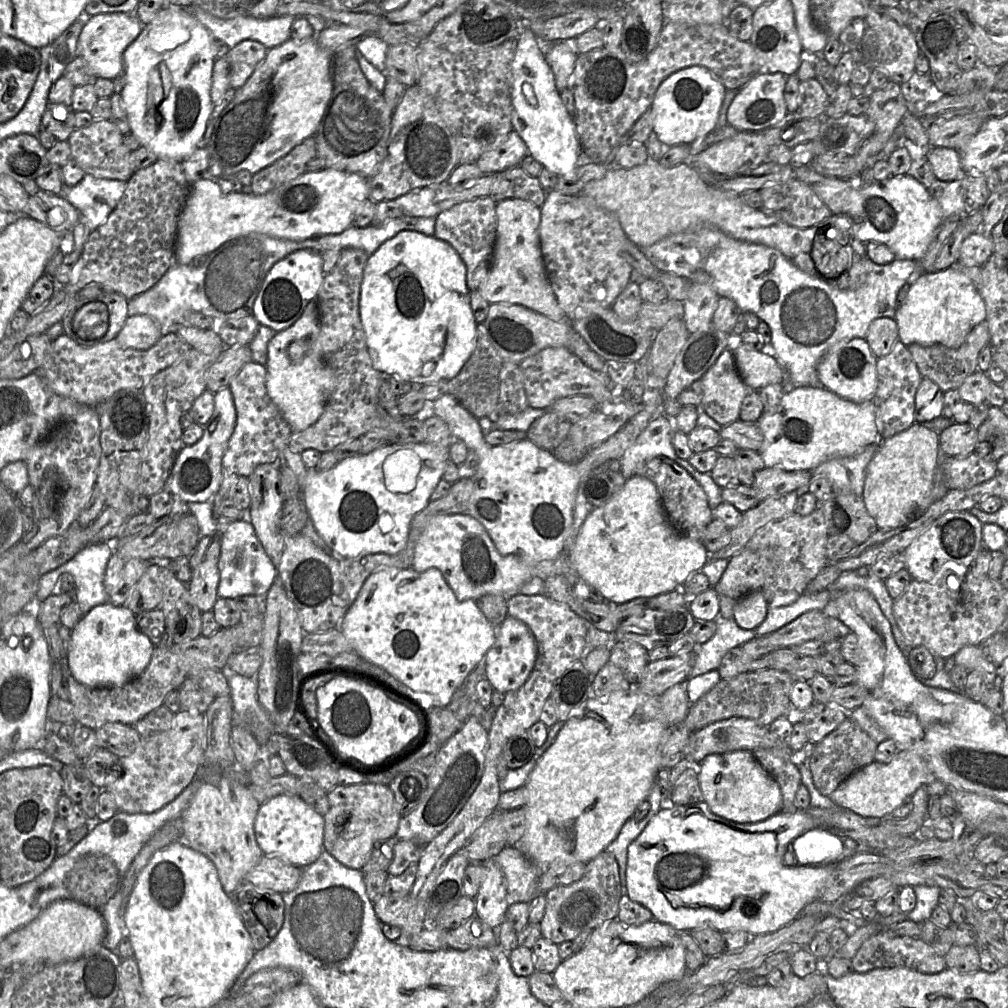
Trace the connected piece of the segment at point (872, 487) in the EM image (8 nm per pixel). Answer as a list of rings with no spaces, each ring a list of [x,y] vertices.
[[[921,423],[881,440],[866,468],[862,498],[878,529],[906,525],[933,503],[933,486],[940,462],[939,433]]]

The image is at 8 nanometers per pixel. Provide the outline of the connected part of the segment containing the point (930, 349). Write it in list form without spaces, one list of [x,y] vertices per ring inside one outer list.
[[[988,322],[976,325],[966,337],[965,341],[958,348],[949,348],[943,345],[921,345],[917,343],[907,346],[919,373],[923,378],[930,379],[936,383],[943,392],[958,389],[964,380],[977,371],[977,358],[980,351],[990,345],[990,333]]]

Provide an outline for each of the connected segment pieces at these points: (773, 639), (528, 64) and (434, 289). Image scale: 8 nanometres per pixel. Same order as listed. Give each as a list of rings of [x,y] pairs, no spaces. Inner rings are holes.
[[[822,610],[809,611],[802,614],[797,619],[780,628],[779,630],[768,634],[764,637],[759,637],[757,642],[763,647],[777,647],[778,649],[792,648],[811,640],[820,640],[826,630],[827,616]]]
[[[525,31],[516,38],[517,46],[511,65],[512,126],[534,157],[544,168],[566,175],[577,167],[581,145],[574,120],[567,113],[556,89],[555,78],[546,57],[538,46],[537,37]]]
[[[403,230],[386,240],[372,255],[370,255],[364,268],[360,289],[359,310],[366,346],[374,368],[385,377],[395,376],[403,381],[412,383],[414,386],[435,383],[441,379],[449,380],[455,377],[470,358],[476,346],[477,323],[470,306],[470,290],[467,287],[466,265],[457,251],[449,243],[435,236],[427,236],[414,230]]]

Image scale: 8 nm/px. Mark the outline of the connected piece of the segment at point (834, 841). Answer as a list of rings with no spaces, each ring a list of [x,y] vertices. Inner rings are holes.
[[[826,828],[812,829],[792,843],[801,866],[821,866],[834,861],[842,851],[842,842]]]

